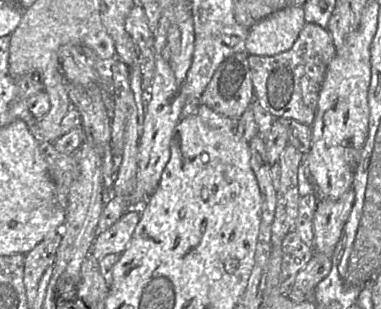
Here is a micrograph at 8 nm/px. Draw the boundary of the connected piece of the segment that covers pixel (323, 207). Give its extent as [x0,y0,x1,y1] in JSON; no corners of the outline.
[312,188,355,255]

